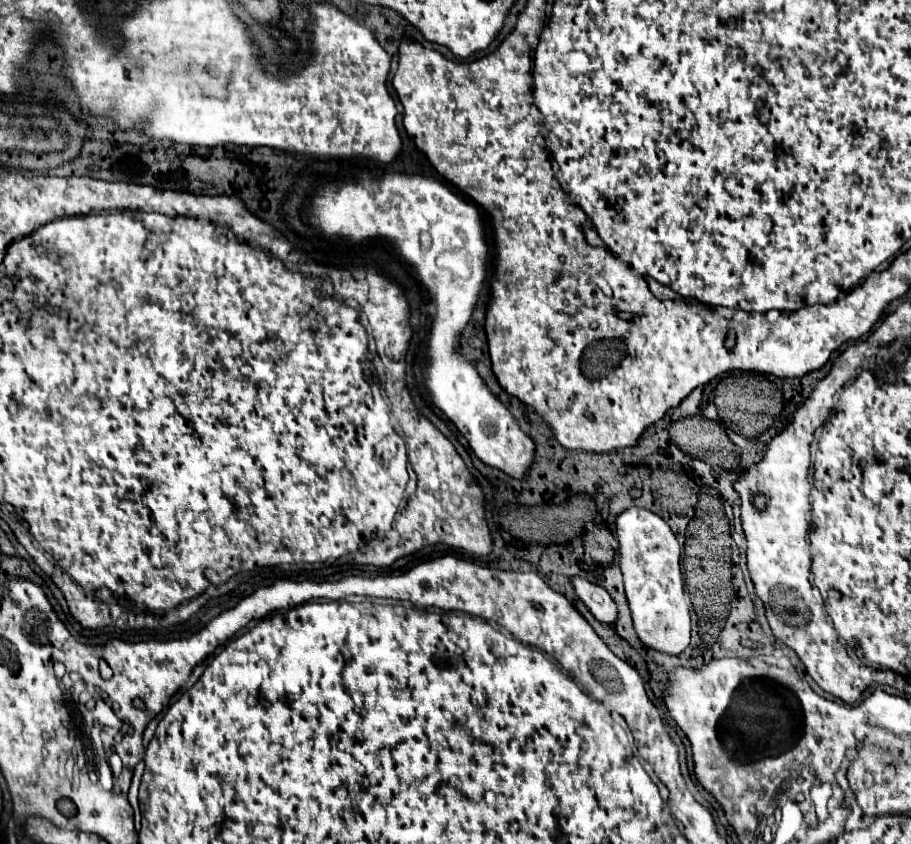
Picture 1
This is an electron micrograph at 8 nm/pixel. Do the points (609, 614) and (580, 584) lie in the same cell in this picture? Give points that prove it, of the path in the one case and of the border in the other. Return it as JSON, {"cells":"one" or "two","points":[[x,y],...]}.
{"cells":"one","points":[[590,603]]}

